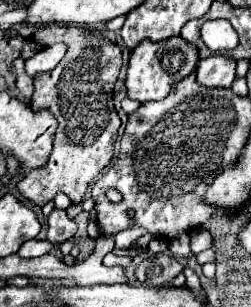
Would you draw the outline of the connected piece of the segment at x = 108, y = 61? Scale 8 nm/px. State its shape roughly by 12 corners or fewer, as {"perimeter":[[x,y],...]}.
{"perimeter":[[36,27],[66,43],[30,107],[58,121],[46,165],[18,191],[72,205],[114,155],[122,47],[98,29]]}

